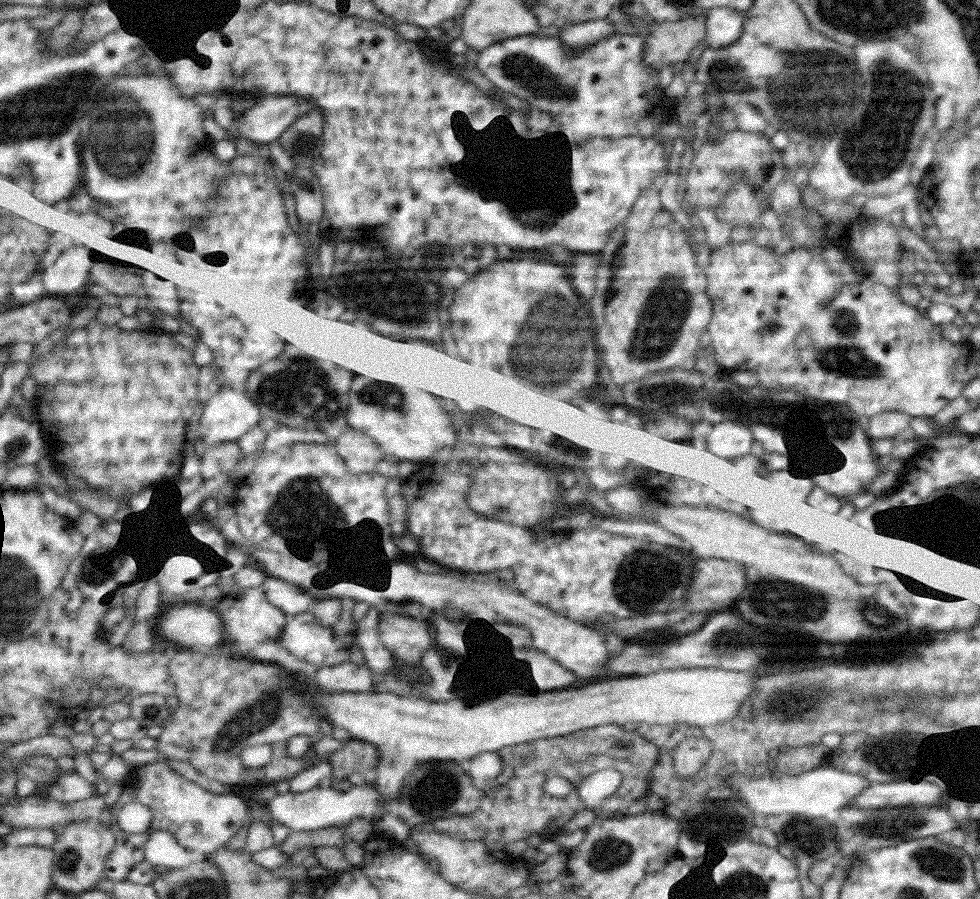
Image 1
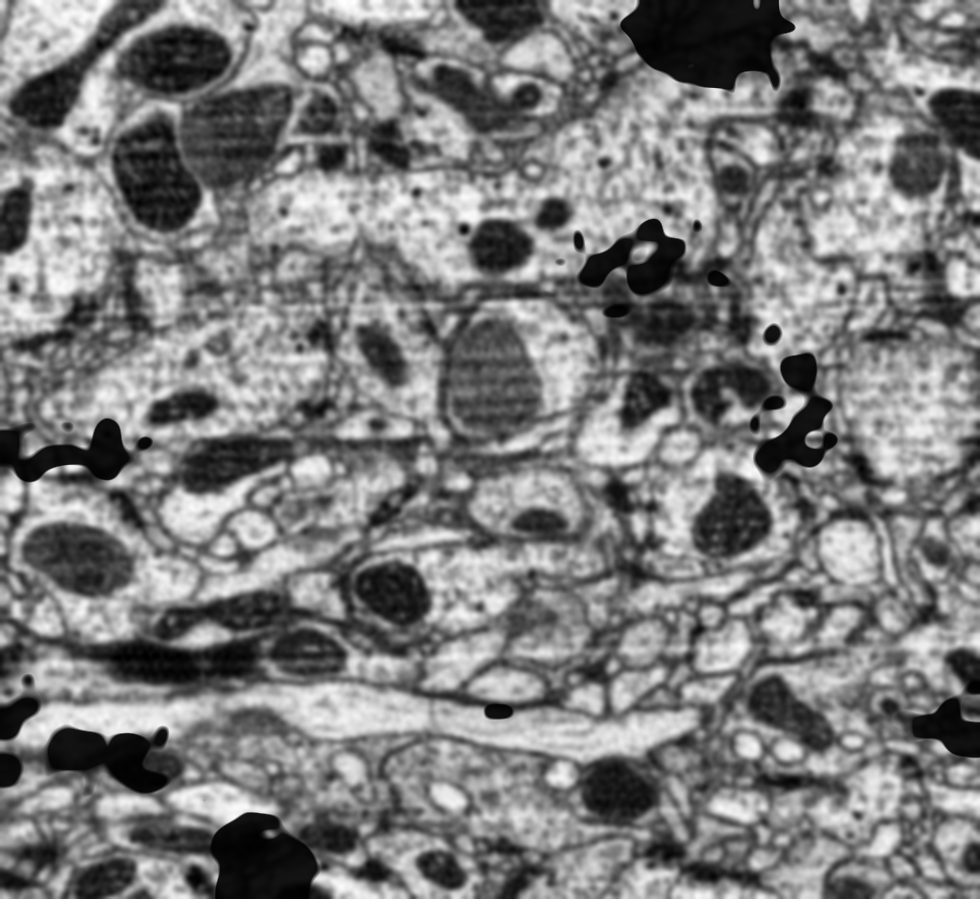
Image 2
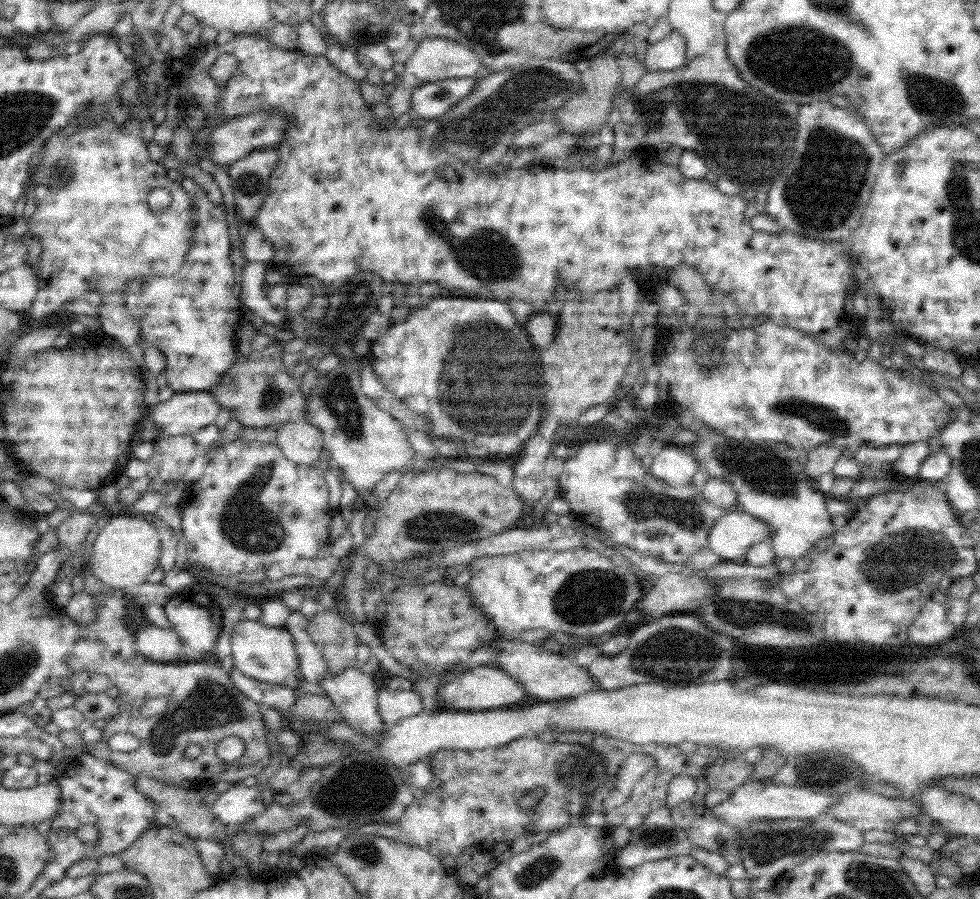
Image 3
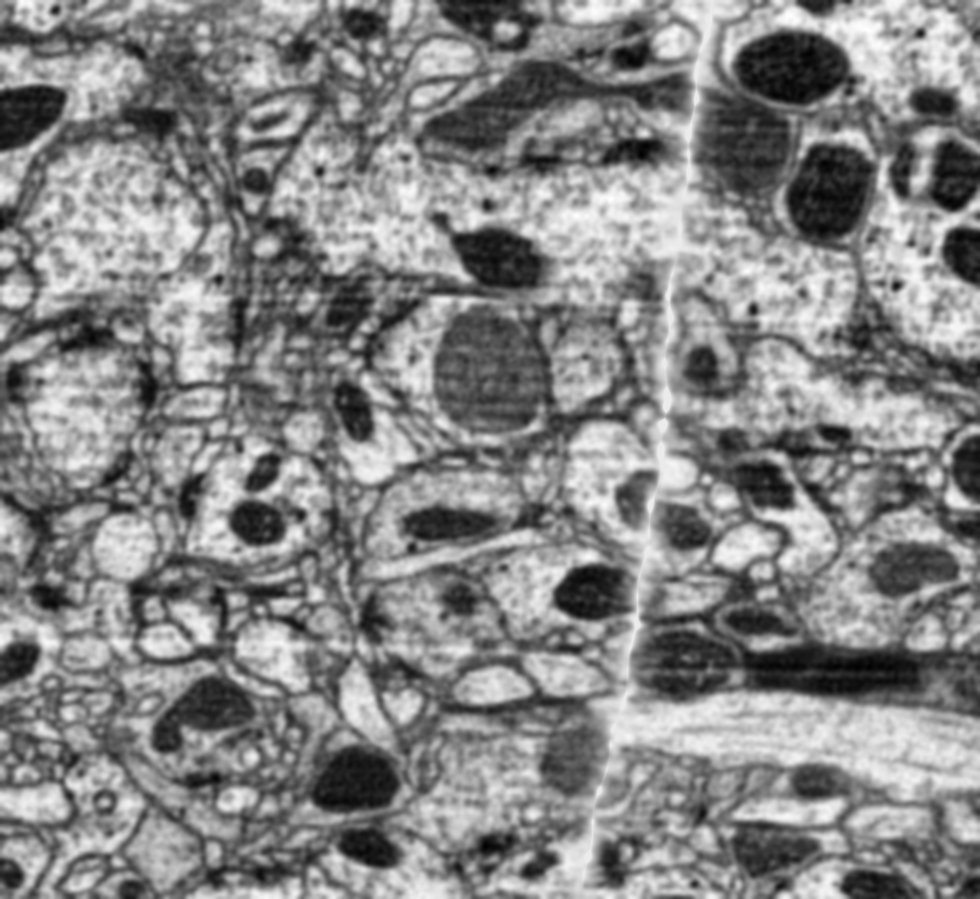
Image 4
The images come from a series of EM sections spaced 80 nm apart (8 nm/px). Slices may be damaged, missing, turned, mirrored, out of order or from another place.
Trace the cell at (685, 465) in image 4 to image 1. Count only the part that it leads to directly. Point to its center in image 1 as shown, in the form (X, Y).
(730, 439)

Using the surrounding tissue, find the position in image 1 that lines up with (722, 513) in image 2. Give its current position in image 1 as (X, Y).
(318, 509)

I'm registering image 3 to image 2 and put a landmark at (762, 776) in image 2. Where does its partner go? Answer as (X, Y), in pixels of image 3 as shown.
(217, 776)

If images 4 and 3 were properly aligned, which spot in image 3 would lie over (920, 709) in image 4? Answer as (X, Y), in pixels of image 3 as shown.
(921, 702)

